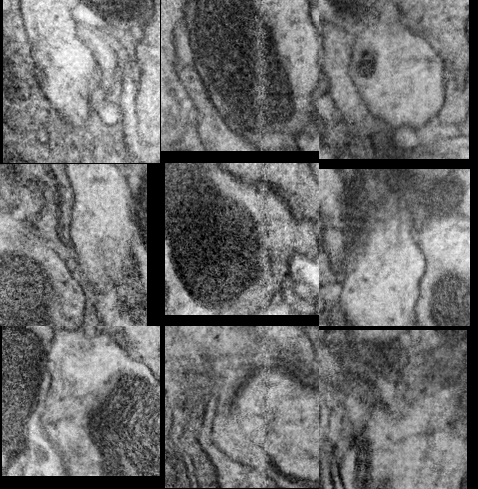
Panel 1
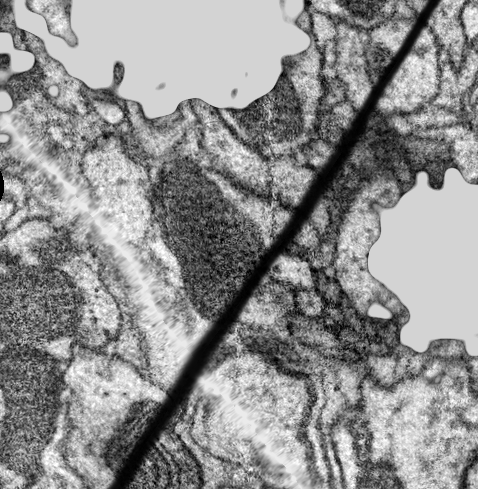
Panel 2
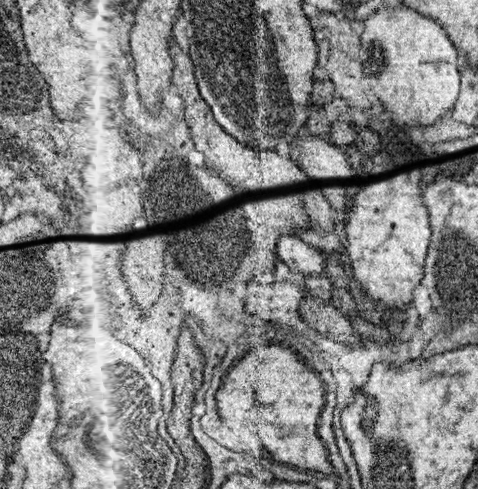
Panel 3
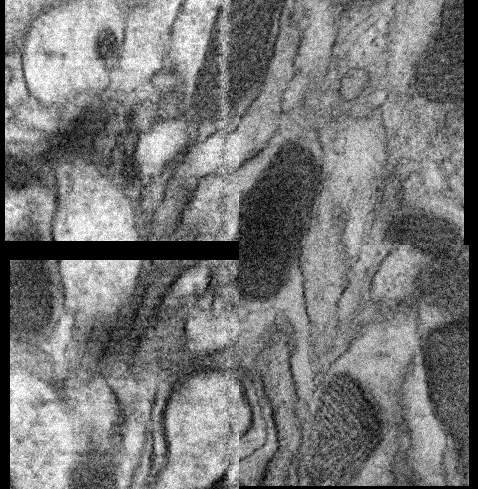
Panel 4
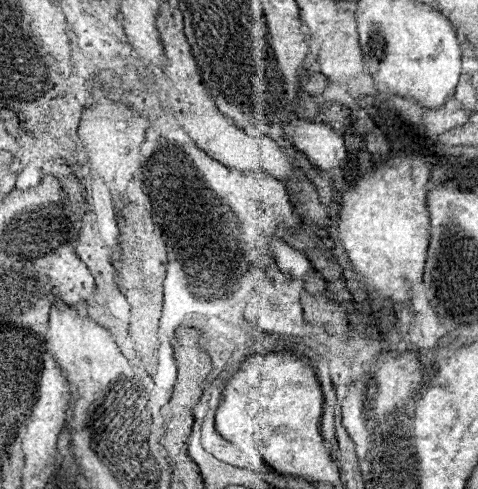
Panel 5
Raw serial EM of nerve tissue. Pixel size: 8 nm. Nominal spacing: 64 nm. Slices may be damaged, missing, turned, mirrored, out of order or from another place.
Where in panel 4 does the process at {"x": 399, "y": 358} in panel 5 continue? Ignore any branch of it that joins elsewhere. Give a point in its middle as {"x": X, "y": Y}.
{"x": 68, "y": 447}

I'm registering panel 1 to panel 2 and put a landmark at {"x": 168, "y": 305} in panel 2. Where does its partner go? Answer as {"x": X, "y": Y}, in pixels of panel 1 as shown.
{"x": 142, "y": 296}

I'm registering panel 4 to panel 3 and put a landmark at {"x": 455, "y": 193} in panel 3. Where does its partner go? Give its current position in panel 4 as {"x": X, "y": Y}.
{"x": 26, "y": 207}

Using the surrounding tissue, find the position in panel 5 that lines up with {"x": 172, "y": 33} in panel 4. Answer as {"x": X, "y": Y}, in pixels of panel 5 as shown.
{"x": 310, "y": 37}

